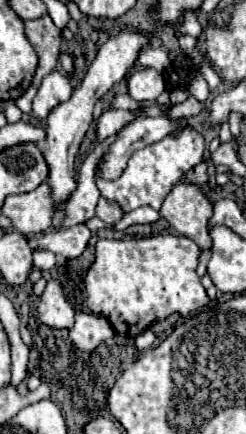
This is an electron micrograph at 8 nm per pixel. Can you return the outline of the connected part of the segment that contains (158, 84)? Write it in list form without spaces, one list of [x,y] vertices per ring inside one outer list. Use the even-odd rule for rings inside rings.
[[[154,69],[136,71],[126,79],[126,89],[136,101],[154,101],[160,93],[164,93],[164,77]]]

